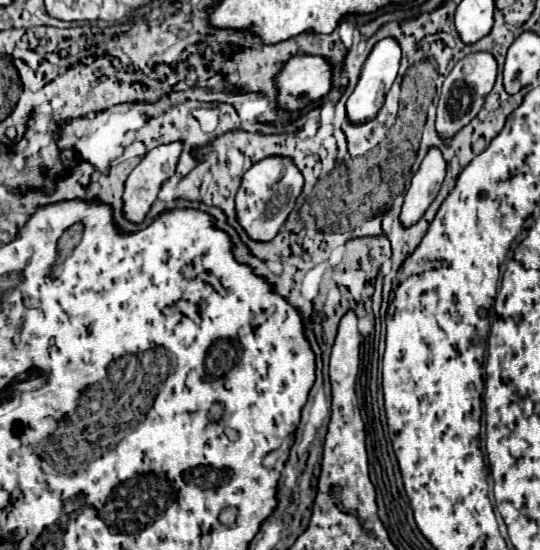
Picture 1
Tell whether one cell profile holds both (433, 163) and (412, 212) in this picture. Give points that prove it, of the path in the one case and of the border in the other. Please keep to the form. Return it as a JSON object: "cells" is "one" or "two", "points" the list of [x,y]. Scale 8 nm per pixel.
{"cells":"one","points":[[423,188]]}

